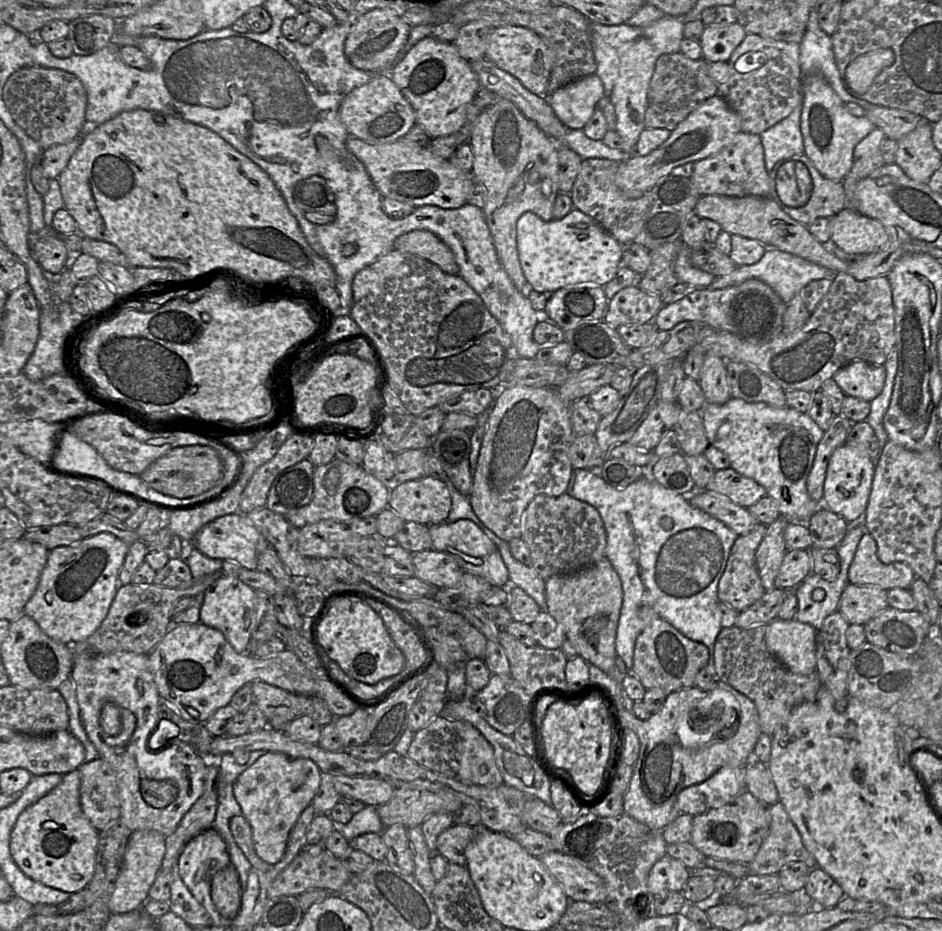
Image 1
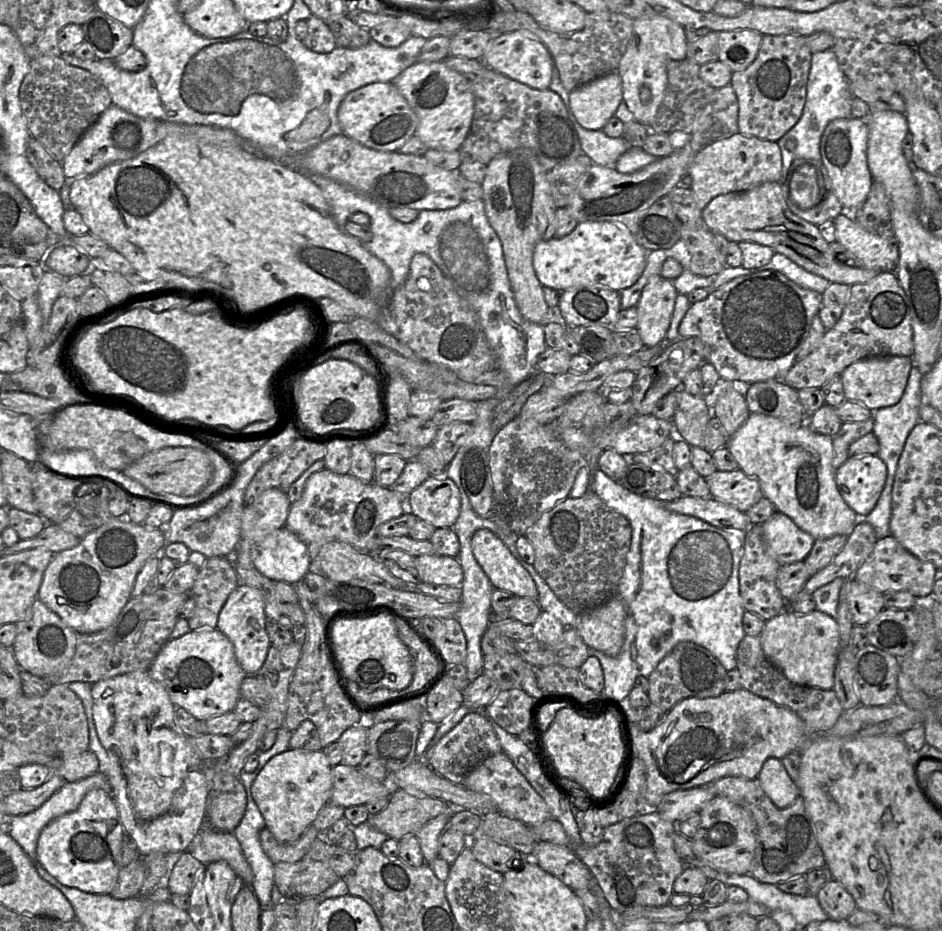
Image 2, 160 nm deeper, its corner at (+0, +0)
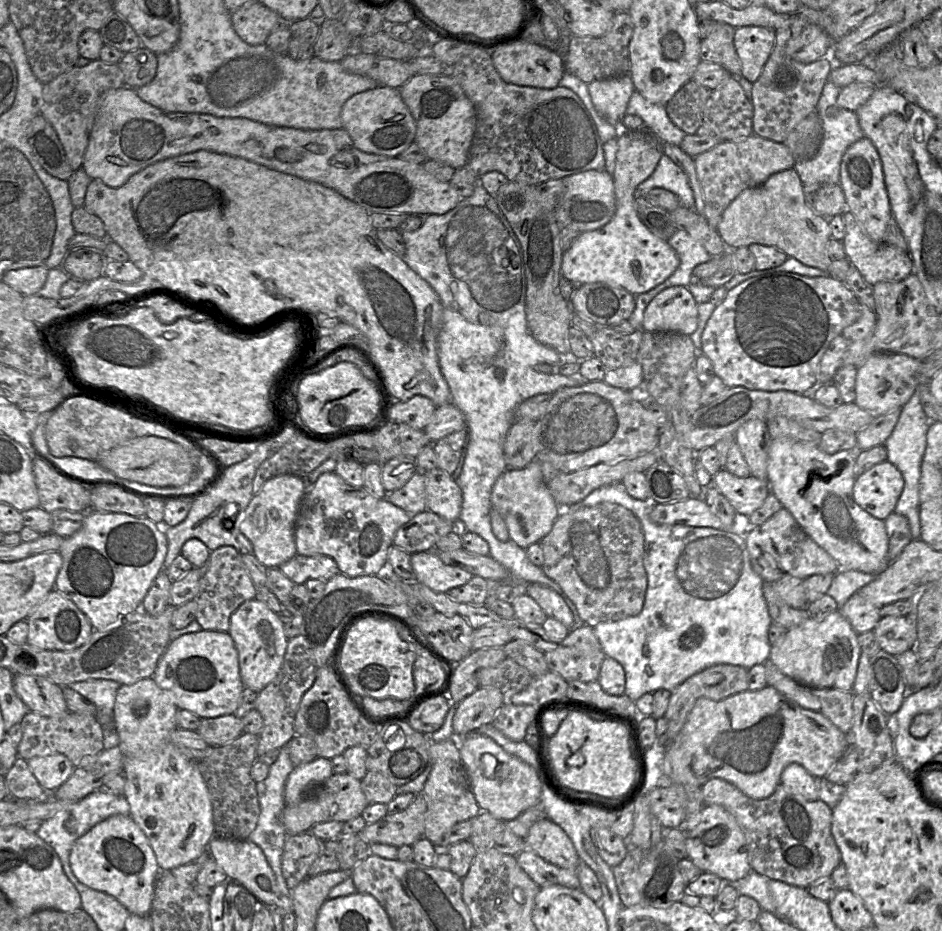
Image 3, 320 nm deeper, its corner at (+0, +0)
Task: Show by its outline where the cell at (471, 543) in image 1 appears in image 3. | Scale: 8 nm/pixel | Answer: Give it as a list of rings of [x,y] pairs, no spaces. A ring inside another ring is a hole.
[[[525,583],[523,592],[532,597],[547,617],[552,617],[568,629],[575,628],[574,617],[564,598],[552,589],[538,583]]]

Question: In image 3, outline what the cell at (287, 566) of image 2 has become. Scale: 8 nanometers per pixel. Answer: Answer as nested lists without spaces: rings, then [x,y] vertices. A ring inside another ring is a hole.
[[[300,554],[281,564],[279,569],[295,584],[305,584],[308,580],[317,579],[327,581],[340,573],[331,557]]]

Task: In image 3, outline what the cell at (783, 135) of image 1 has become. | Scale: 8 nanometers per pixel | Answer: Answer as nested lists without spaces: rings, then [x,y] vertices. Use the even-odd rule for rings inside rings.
[[[830,79],[825,83],[815,110],[823,123],[822,146],[813,158],[796,160],[793,167],[804,186],[817,182],[839,184],[840,165],[845,151],[853,143],[865,137],[859,125],[857,113],[838,107],[839,92],[840,88]]]

